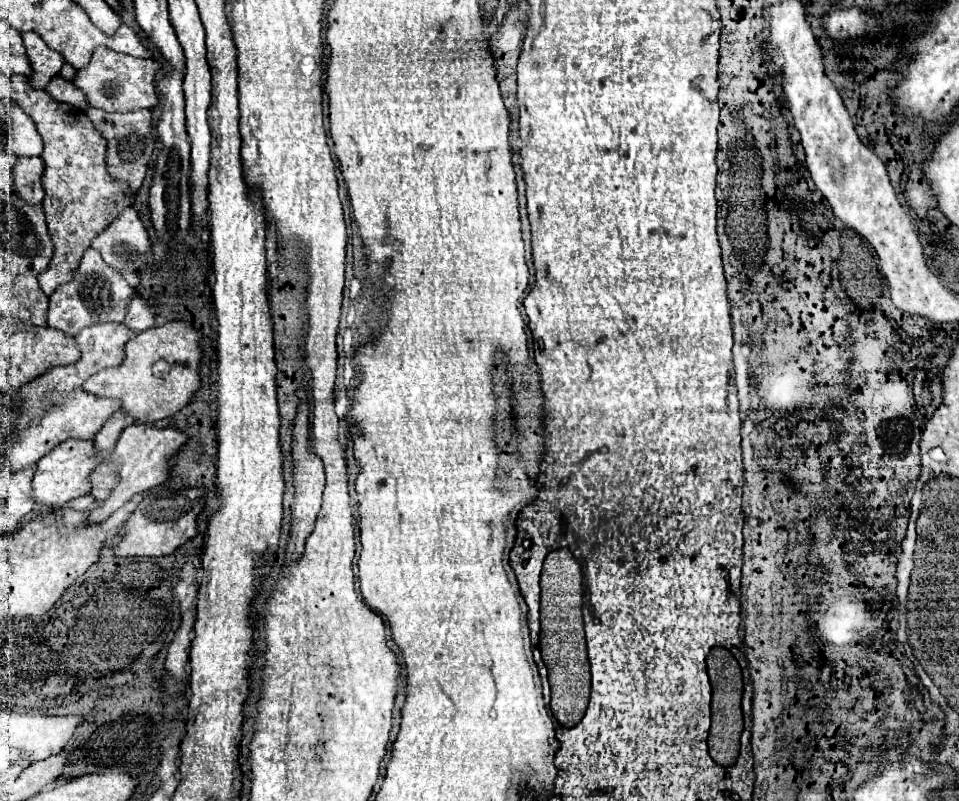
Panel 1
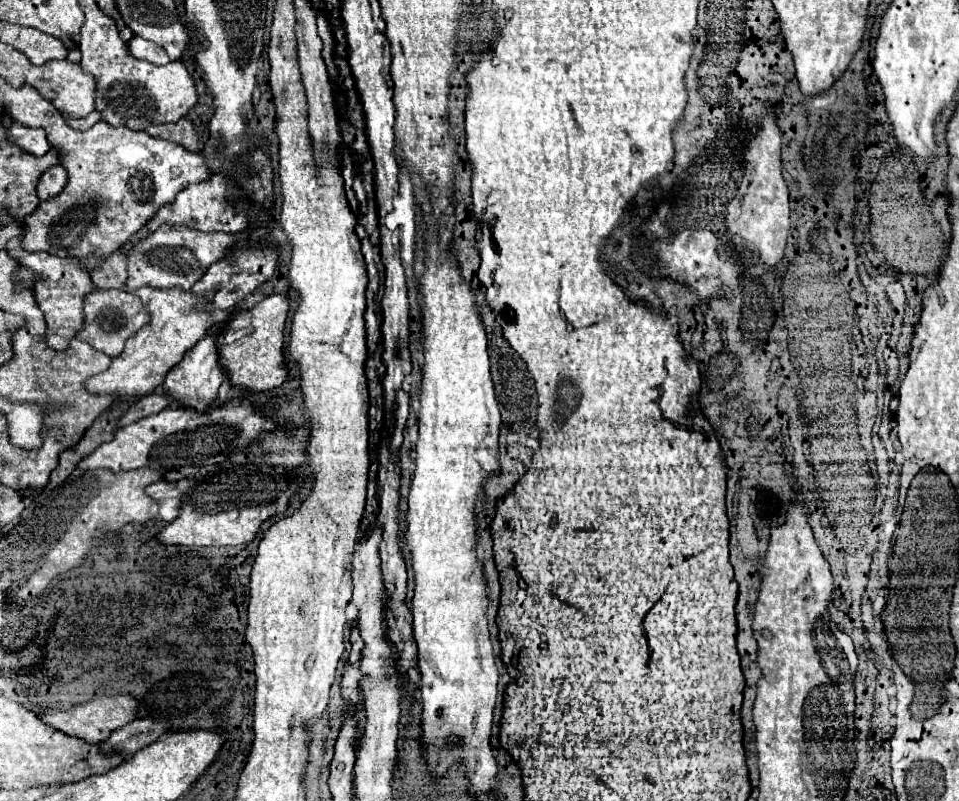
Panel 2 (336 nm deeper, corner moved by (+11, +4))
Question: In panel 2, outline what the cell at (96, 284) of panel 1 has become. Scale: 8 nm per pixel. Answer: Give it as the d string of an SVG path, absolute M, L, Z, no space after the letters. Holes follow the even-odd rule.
M95 289L87 293L83 301L83 311L85 311L83 329L75 333L75 339L89 343L97 351L103 351L111 357L119 355L123 351L123 343L127 341L127 337L131 337L141 325L149 321L149 315L143 309L141 299L123 289Z

